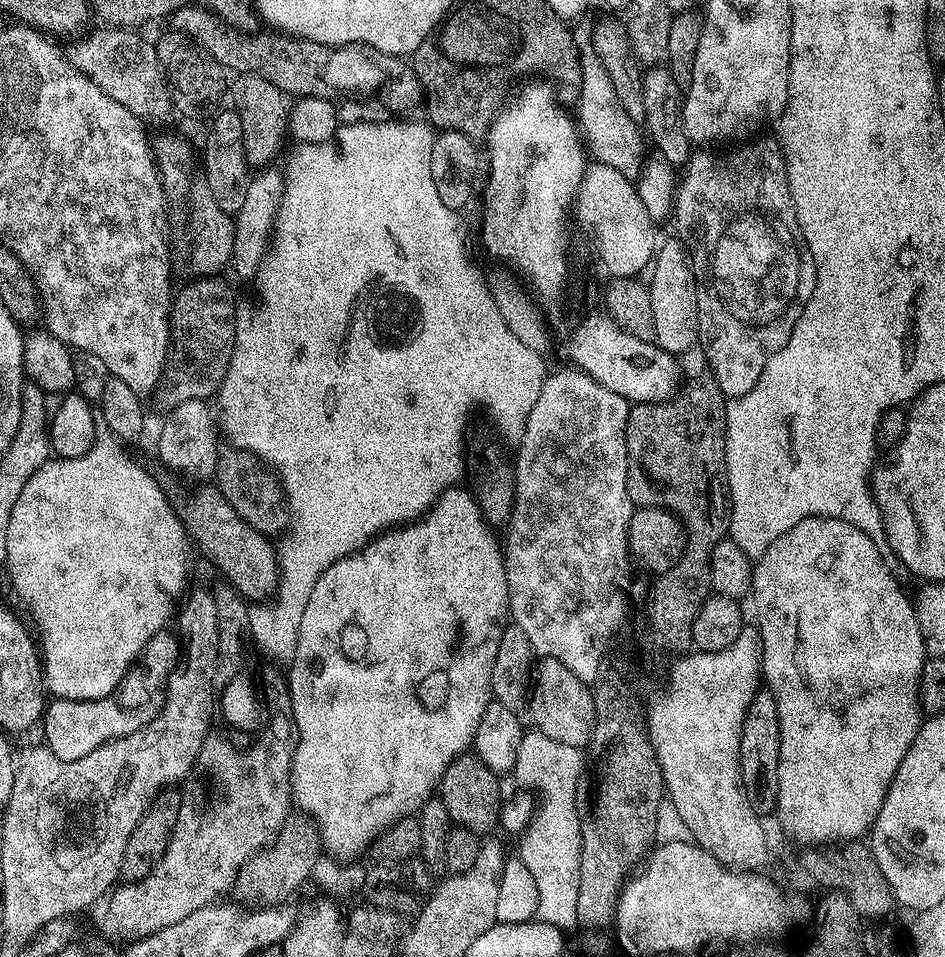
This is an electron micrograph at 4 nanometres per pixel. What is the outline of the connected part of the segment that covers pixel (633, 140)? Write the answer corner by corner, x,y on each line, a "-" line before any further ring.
580,26
578,28
573,29
573,43
575,47
577,48
576,52
578,55
578,71
576,74
576,87
578,86
578,110
576,109
576,116
581,128
581,131
584,133
584,138
589,150
589,153
591,154
591,157
600,164
608,165
612,169
616,169
618,173
622,174
623,177
626,177
626,179
635,181
643,171
643,165
646,160
646,155
644,156
644,144
646,148
646,142
643,136
643,133
641,132
641,129
639,128
639,125
635,124
634,122
630,121
630,116
626,114
625,110
622,108
622,104
618,102
618,94
615,93
614,85
611,83
610,74
608,74
608,70
606,70
606,66
604,66
600,56
597,53
596,48
594,45
592,45
592,30
591,27
588,28
586,26

